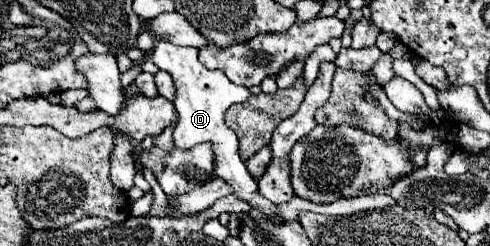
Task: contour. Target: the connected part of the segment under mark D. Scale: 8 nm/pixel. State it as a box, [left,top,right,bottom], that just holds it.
[151,41,283,225]

